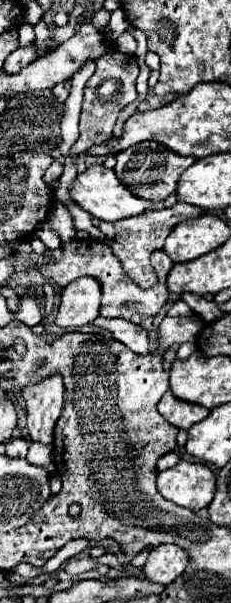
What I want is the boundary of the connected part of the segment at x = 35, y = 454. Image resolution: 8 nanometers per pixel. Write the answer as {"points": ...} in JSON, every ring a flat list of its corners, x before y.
{"points":[[30,442,30,450,26,460,34,466,42,466,48,468,50,474,54,474,54,462,52,462,52,446,40,444,40,442]]}

